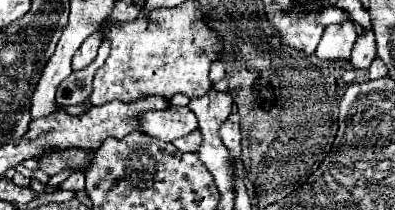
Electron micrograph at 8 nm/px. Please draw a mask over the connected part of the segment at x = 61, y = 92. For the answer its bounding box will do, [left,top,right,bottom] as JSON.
[56,43,110,107]

